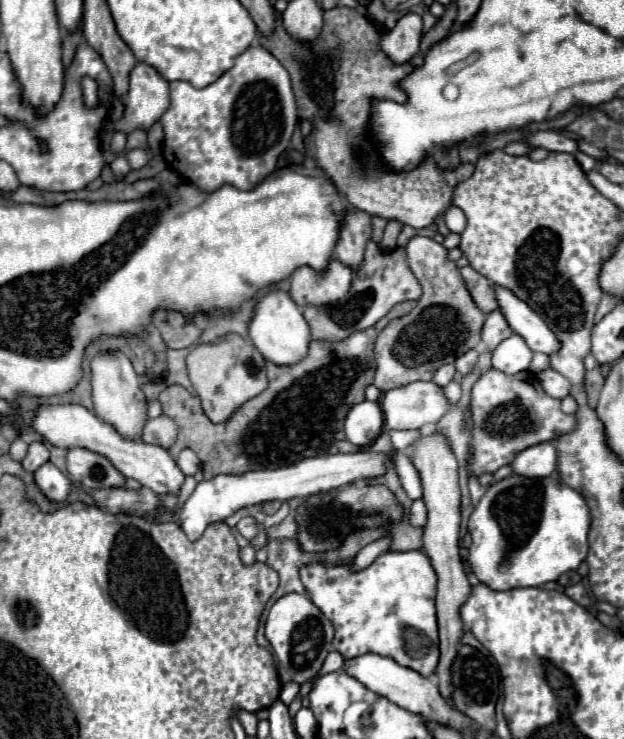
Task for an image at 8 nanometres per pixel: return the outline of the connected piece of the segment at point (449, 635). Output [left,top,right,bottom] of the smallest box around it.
[408,431,470,695]

